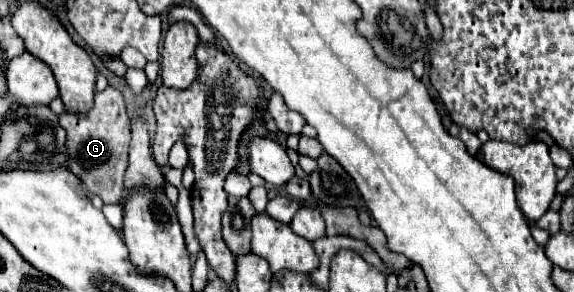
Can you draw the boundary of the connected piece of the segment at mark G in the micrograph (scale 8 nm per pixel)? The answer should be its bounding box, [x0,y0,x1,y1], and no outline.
[59,87,131,203]

